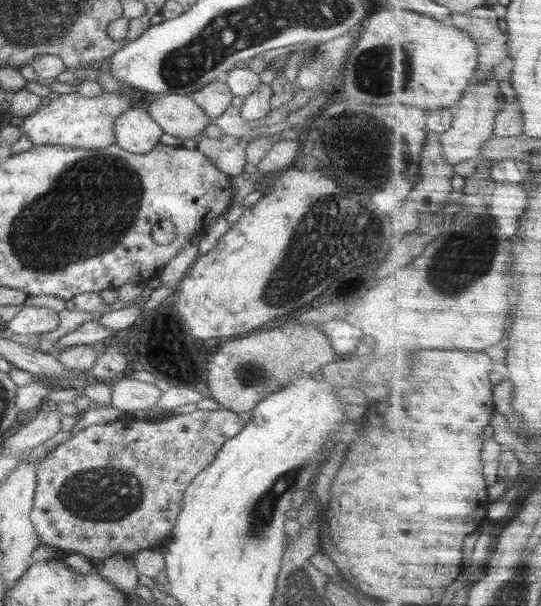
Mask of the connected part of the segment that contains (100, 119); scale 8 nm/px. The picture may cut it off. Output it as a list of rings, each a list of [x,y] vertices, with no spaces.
[[[104,92],[96,98],[87,98],[78,93],[53,96],[50,104],[41,105],[34,114],[23,117],[20,129],[30,138],[33,146],[50,145],[98,150],[116,142],[114,121],[130,107],[130,99],[124,92],[120,95]]]

